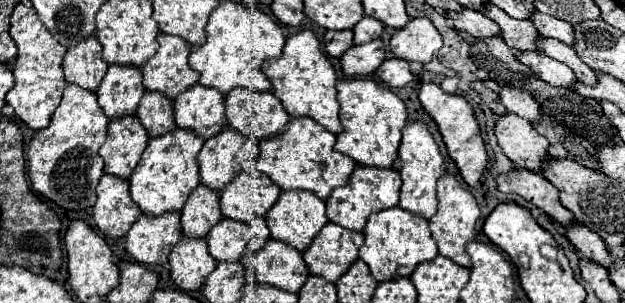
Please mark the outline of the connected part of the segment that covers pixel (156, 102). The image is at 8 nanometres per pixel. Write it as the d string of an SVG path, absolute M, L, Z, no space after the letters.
M150 90L144 92L144 96L138 104L136 116L140 118L142 126L148 130L150 136L166 134L176 128L172 100L164 94L158 94L158 92L150 92Z

